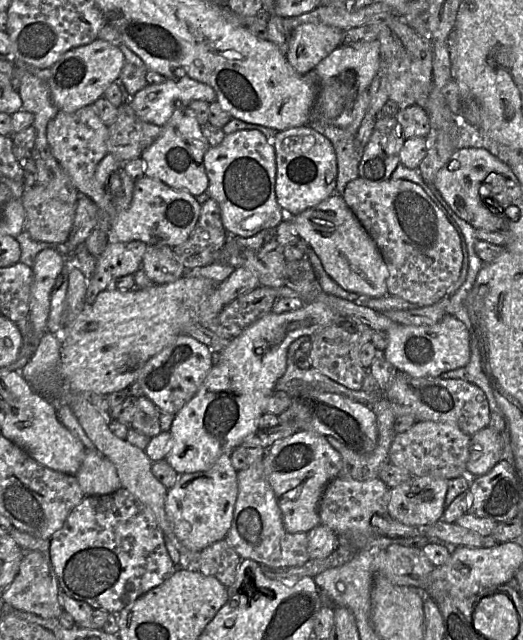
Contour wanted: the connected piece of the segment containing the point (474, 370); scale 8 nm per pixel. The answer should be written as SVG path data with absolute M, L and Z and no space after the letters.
M474 331L471 332L470 347L471 356L469 363L464 367L442 373L442 378L461 379L477 385L485 393L490 409L495 409L495 412L501 412L494 396L489 377L484 370L477 333Z

